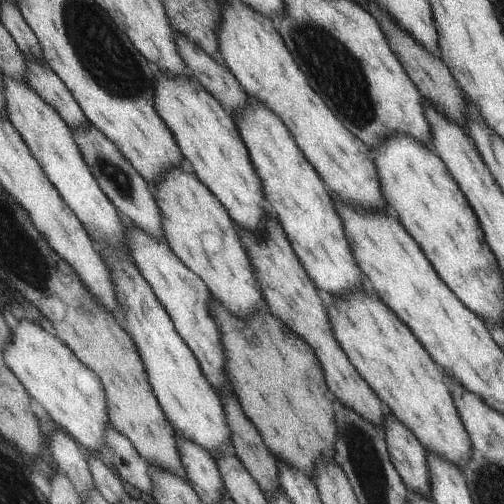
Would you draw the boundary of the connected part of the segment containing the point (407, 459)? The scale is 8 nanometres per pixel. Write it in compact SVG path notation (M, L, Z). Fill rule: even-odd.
M388 409L383 422L383 431L392 464L407 486L408 492L414 491L430 497L425 448L411 430L408 430Z

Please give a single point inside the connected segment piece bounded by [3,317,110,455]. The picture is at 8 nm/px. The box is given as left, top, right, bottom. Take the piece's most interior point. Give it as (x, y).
(72, 394)

